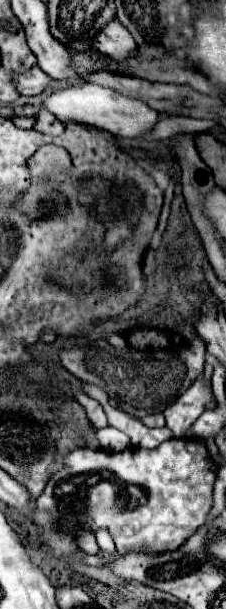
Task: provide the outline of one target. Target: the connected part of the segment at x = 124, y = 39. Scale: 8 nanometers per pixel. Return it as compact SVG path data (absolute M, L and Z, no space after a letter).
M114 19L112 23L108 23L108 29L104 29L100 37L96 37L96 51L112 57L118 63L126 63L132 55L138 53L138 45L132 41L132 35L124 29L124 25Z

